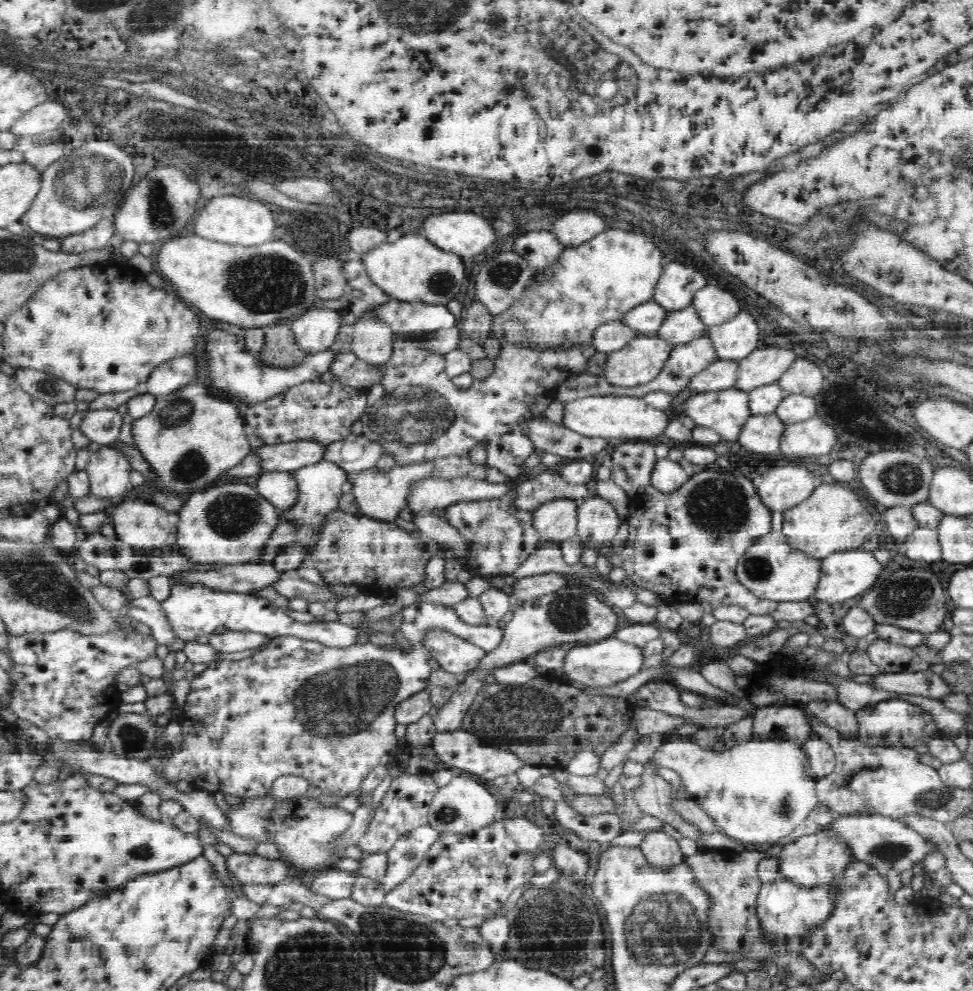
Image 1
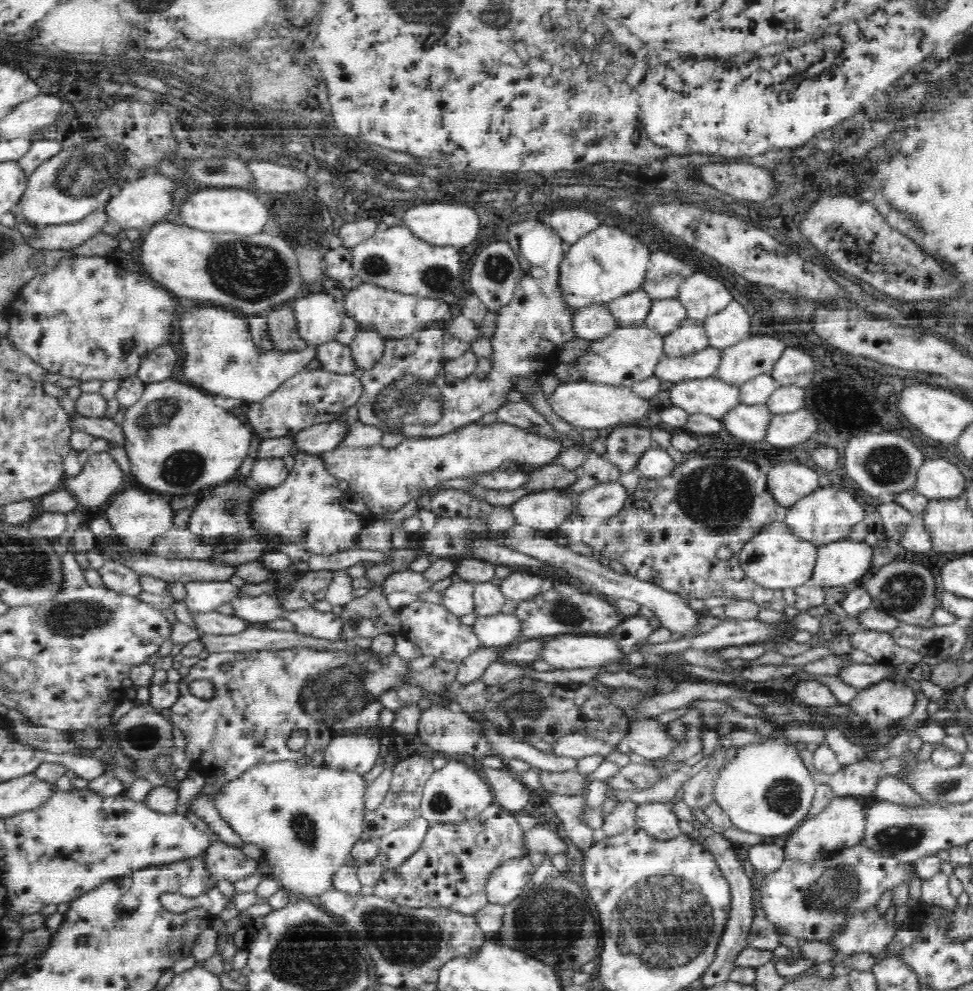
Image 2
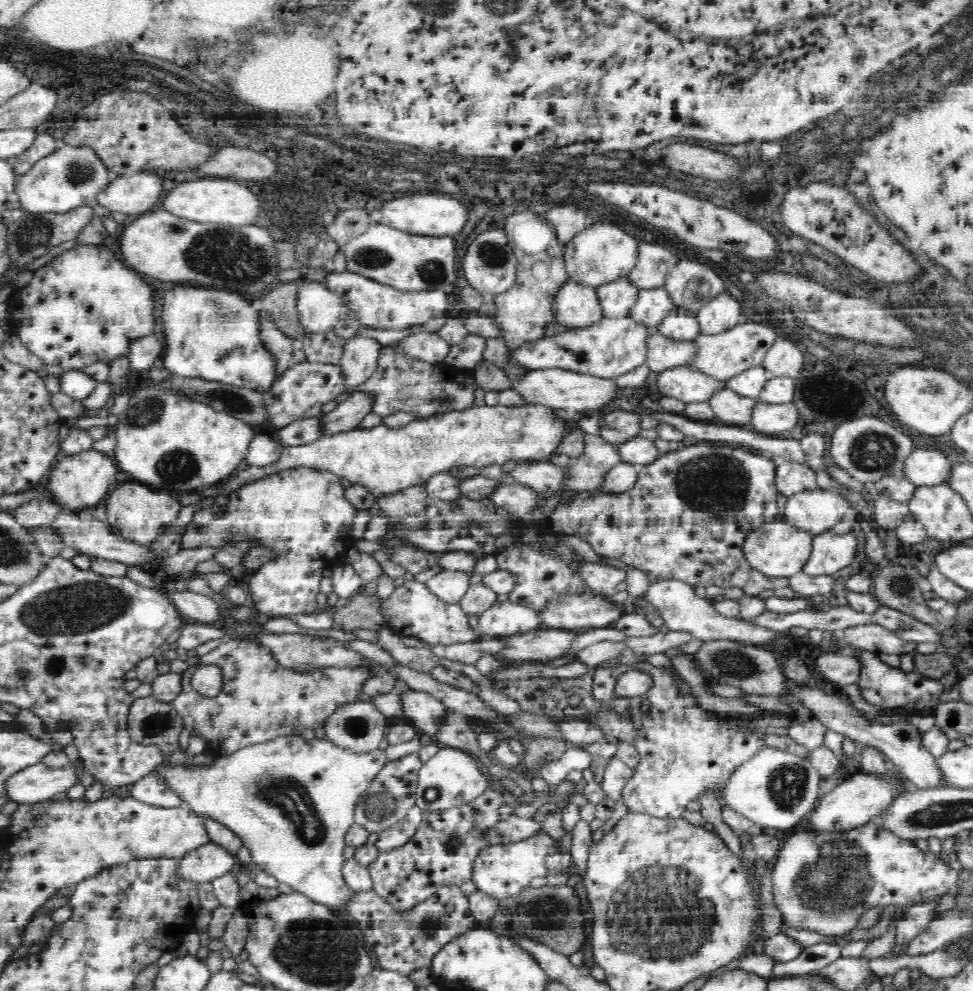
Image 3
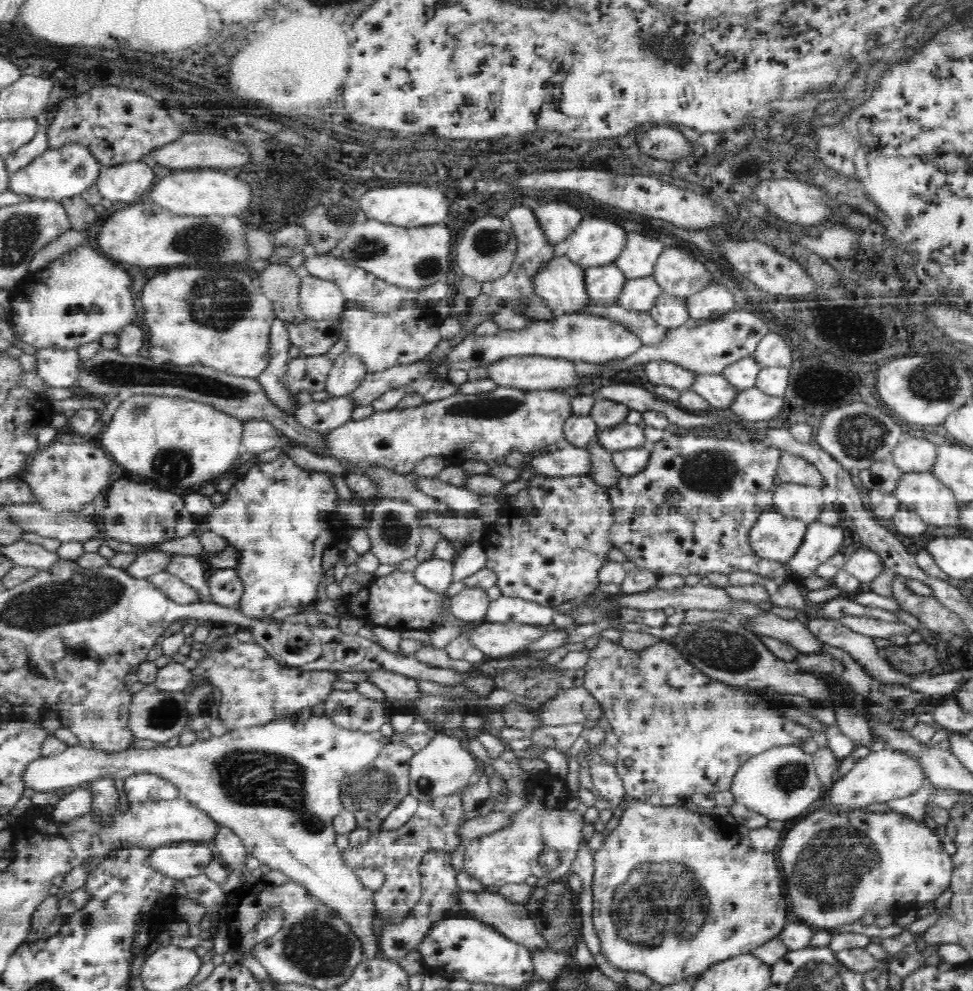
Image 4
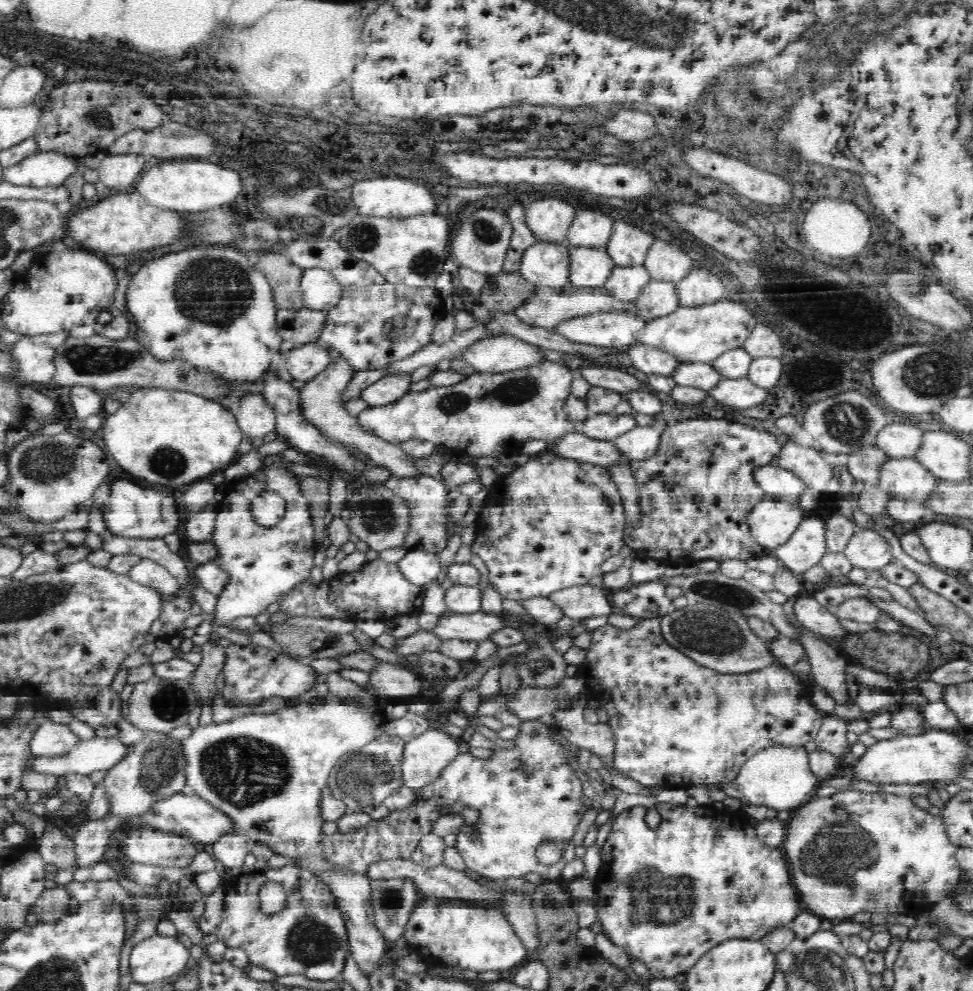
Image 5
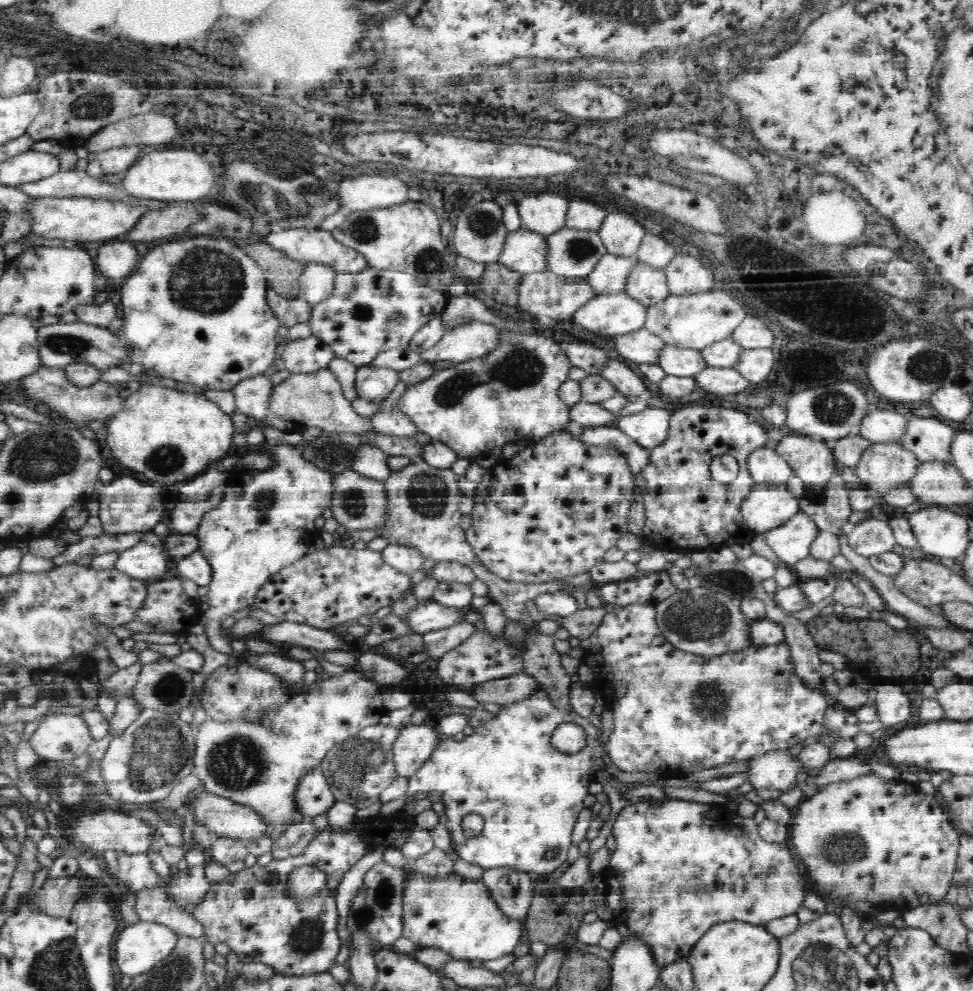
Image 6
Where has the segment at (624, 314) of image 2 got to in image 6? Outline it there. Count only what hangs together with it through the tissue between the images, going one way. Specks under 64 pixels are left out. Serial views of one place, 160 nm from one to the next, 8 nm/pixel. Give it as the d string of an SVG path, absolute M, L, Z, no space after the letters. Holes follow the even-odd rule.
M564 226L549 234L548 270L558 277L584 280L592 274L607 249L596 231L578 231Z

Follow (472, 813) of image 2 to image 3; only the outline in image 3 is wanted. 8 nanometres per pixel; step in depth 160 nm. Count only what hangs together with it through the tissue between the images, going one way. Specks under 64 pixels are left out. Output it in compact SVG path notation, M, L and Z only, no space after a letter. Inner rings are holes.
M439 746L438 752L420 767L413 802L423 812L450 811L472 803L472 800L483 796L488 788L488 777L480 771L480 762L476 756L458 748Z

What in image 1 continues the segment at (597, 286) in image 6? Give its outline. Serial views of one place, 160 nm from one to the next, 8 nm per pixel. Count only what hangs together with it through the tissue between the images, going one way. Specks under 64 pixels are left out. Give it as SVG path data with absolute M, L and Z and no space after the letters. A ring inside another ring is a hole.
M692 306L678 312L667 312L657 336L667 340L673 347L679 347L708 337L708 329L709 326L700 318L700 313Z

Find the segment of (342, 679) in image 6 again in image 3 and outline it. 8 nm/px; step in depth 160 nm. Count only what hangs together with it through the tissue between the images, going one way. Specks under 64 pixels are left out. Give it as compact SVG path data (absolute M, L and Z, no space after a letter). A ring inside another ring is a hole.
M286 736L284 740L241 748L236 756L218 755L212 759L213 764L199 766L187 762L183 757L170 757L152 773L163 778L191 812L213 818L235 832L242 839L243 846L250 850L254 870L268 872L278 882L284 882L294 891L338 913L344 911L345 902L355 894L342 877L346 860L342 855L346 845L345 836L355 822L354 816L360 802L366 806L372 792L372 779L388 762L385 751L374 749L370 753L356 753L332 744L326 737L306 742L300 736ZM70 761L60 768L50 768L41 762L24 767L6 780L9 802L36 804L55 800L74 786L80 778Z

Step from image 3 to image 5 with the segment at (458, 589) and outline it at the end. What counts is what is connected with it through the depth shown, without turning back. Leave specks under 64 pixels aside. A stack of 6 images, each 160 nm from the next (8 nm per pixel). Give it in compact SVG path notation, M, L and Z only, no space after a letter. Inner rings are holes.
M418 549L407 550L397 565L399 571L409 581L420 586L431 580L442 579L445 571L440 565L438 555Z

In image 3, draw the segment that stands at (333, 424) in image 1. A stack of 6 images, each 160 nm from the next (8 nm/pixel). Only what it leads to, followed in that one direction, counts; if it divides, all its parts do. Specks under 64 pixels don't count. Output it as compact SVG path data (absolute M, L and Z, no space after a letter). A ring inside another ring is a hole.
M307 361L300 364L292 363L269 390L264 392L264 410L268 411L268 421L279 429L294 423L295 420L318 416L322 404L346 392L346 385L346 376L343 375L343 369L339 364L314 364Z

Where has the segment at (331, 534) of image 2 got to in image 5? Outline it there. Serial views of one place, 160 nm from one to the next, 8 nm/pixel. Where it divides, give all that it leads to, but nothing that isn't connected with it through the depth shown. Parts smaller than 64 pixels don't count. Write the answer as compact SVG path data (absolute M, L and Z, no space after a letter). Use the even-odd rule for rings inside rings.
M267 456L264 465L247 477L234 481L234 492L225 498L228 510L216 508L216 524L211 541L218 551L215 561L227 572L227 583L217 596L214 609L214 624L226 625L240 616L256 617L266 611L266 606L281 599L300 581L310 578L314 562L314 526L310 504L304 498L298 476L283 467L282 459ZM274 490L287 502L287 511L274 526L258 524L250 514L252 494ZM238 496L238 500L236 500ZM232 498L232 500L230 500Z

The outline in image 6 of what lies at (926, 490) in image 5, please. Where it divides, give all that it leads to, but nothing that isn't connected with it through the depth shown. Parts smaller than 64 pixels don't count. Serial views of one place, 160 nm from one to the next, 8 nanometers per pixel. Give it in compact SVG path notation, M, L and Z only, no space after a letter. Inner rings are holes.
M872 443L855 466L860 488L876 490L880 495L890 489L908 486L919 460L900 443Z

